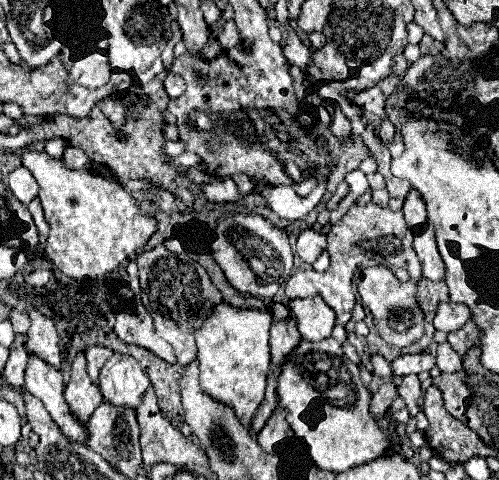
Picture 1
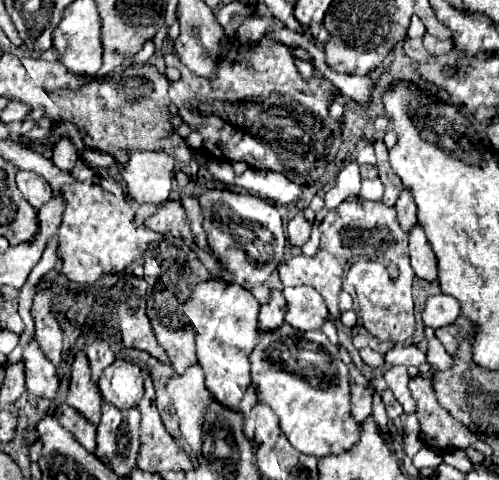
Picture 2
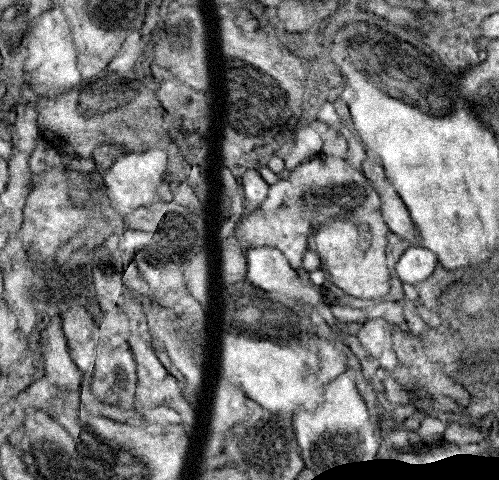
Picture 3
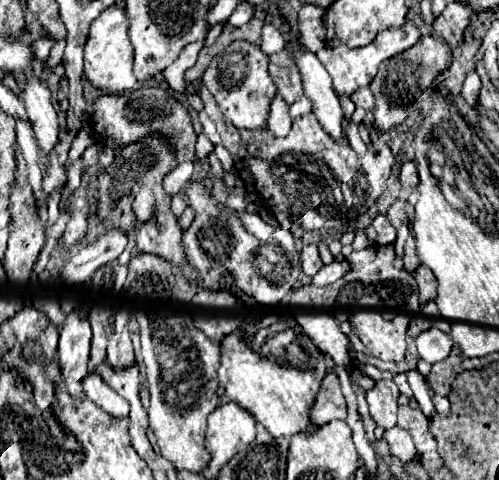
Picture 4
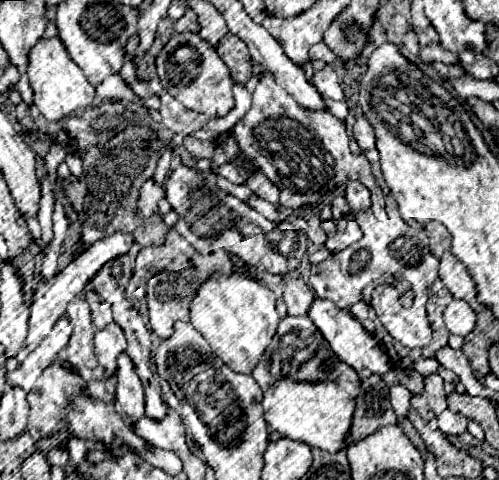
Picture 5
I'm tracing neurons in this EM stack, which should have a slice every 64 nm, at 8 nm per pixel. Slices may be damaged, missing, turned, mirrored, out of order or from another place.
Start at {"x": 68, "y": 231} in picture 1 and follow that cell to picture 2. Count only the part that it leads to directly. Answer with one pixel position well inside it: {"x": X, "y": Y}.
{"x": 100, "y": 236}

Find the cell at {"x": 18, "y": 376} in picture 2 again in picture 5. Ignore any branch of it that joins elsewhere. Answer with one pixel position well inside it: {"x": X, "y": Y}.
{"x": 12, "y": 419}

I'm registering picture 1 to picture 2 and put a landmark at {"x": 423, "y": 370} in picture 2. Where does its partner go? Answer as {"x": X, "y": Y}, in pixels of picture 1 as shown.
{"x": 436, "y": 377}

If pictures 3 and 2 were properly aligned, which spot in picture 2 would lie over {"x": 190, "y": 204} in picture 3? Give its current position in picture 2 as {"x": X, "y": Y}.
{"x": 183, "y": 236}

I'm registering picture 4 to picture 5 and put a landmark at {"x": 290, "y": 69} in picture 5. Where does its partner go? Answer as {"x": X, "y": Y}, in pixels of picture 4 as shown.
{"x": 333, "y": 110}

